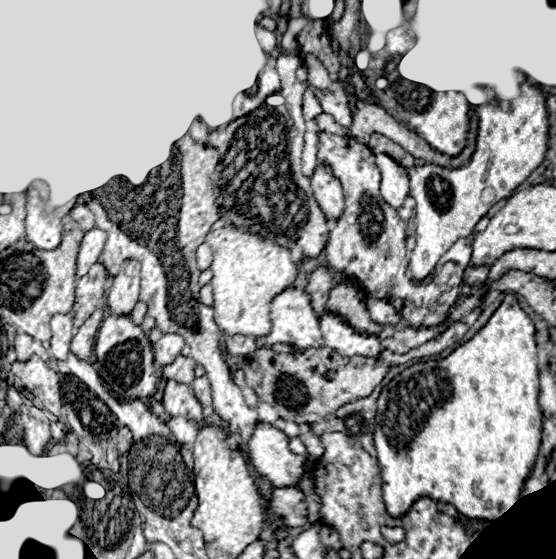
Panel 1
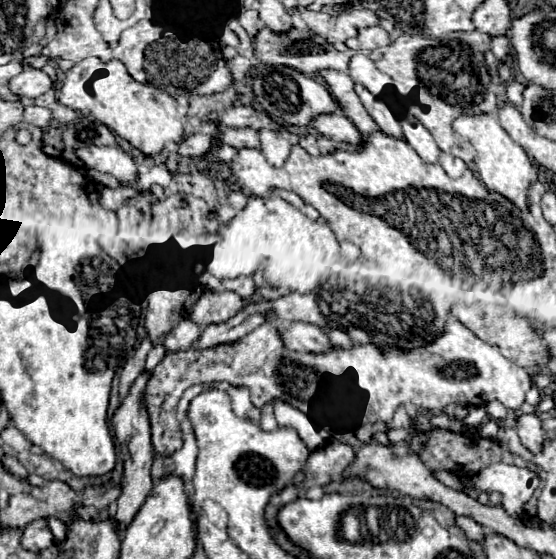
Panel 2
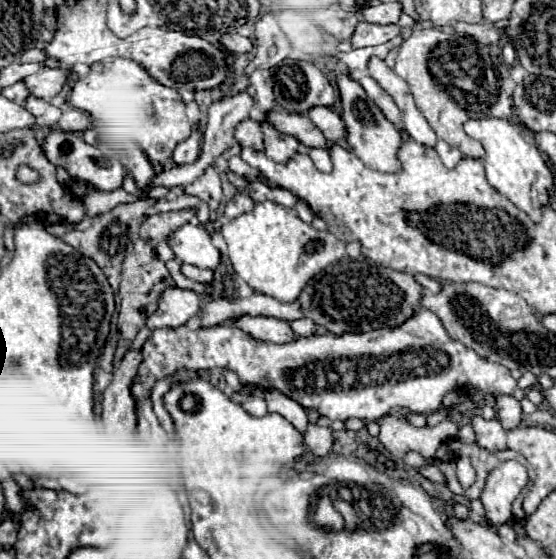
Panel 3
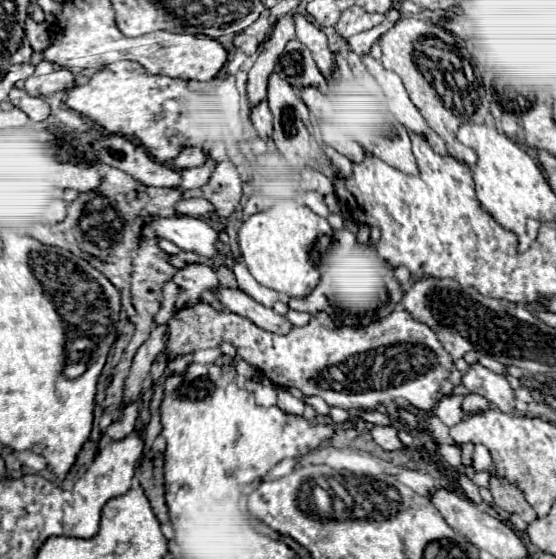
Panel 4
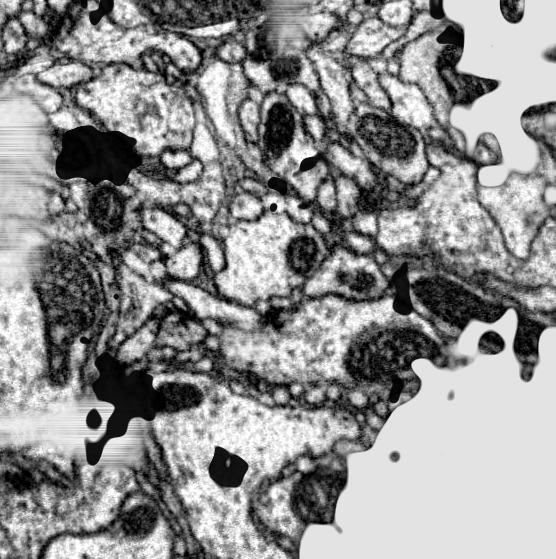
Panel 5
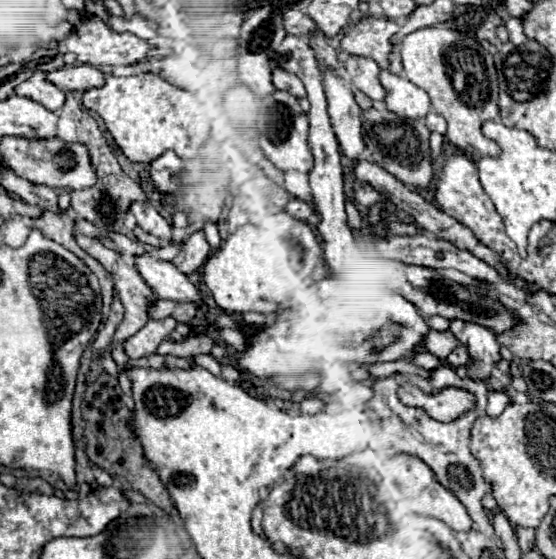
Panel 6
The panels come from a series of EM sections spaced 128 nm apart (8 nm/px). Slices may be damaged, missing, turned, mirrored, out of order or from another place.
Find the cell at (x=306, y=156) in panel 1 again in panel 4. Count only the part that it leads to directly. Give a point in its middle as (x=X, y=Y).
(x=294, y=318)

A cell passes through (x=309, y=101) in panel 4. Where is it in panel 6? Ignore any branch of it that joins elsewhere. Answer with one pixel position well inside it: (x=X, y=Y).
(x=291, y=82)

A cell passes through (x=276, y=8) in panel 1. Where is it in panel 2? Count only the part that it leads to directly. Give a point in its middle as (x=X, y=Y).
(x=529, y=429)

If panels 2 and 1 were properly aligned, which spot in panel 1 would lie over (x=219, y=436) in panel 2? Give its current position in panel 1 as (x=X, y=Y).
(x=435, y=238)

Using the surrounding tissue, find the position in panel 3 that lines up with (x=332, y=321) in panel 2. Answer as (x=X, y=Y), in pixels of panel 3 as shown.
(x=322, y=327)

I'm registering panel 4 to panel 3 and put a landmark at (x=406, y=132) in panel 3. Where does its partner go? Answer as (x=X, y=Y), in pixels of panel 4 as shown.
(x=399, y=124)

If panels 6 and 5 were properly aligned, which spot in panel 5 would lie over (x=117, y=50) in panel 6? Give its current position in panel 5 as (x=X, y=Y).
(x=114, y=43)

